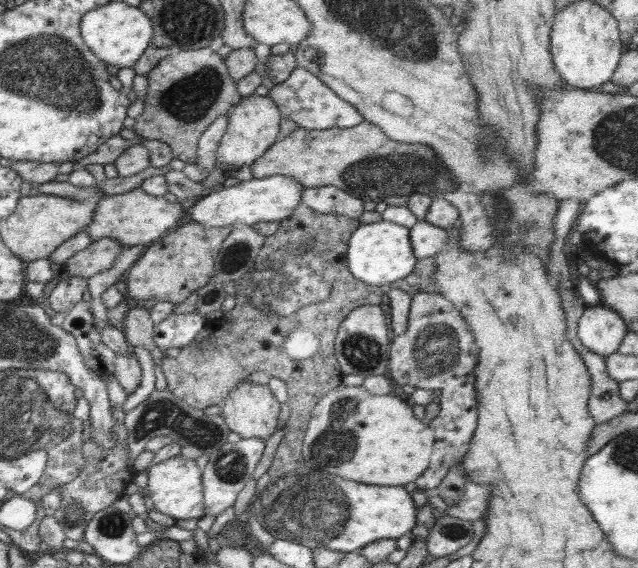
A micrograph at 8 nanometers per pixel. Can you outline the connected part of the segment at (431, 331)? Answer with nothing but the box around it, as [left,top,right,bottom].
[387,292,480,490]

